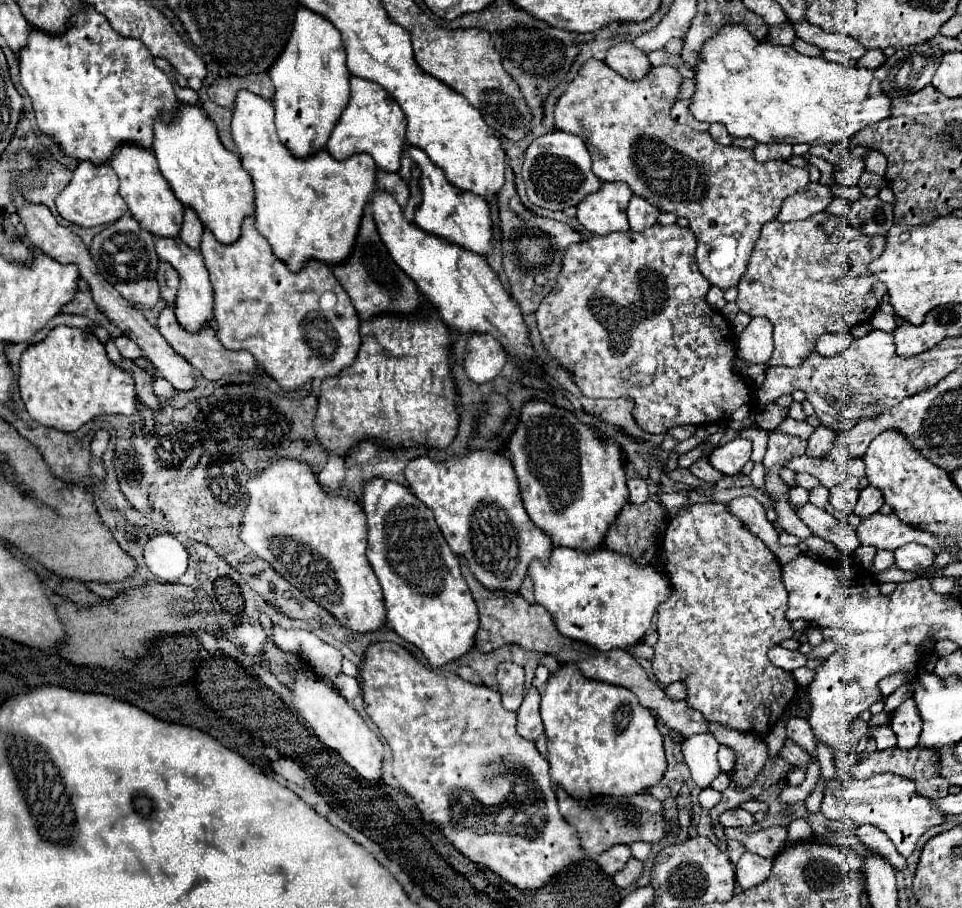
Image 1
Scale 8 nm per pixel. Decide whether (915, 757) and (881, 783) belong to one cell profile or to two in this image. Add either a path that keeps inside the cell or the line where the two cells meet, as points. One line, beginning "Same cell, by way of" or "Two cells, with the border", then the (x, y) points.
Two cells, with the border (854, 778), (864, 779), (879, 773), (892, 773), (896, 776), (903, 776), (908, 780), (914, 781), (915, 791), (920, 796), (928, 797), (932, 801)

